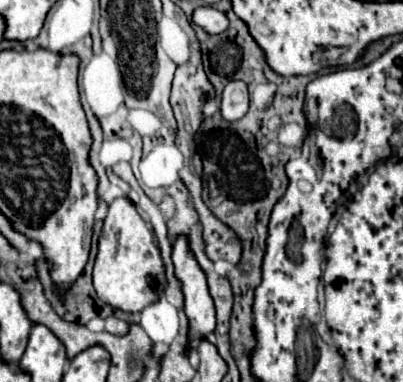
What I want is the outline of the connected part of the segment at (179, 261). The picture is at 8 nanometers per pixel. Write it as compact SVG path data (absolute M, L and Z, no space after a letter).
M186 235L176 237L172 261L174 261L176 277L182 281L182 291L184 291L184 299L186 299L184 311L190 319L190 341L208 337L216 325L214 301L208 293L206 273L198 265Z

